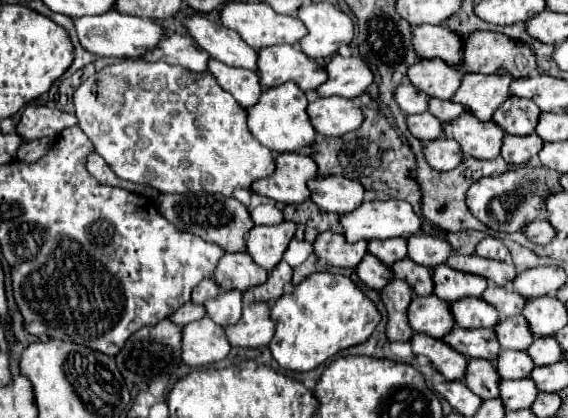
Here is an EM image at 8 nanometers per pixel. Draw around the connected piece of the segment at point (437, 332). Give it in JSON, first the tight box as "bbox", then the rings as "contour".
{"bbox":[408,295,454,339],"contour":[[[438,295],[414,297],[408,307],[408,319],[416,333],[426,333],[436,339],[442,339],[454,327],[450,303],[442,301]]]}

